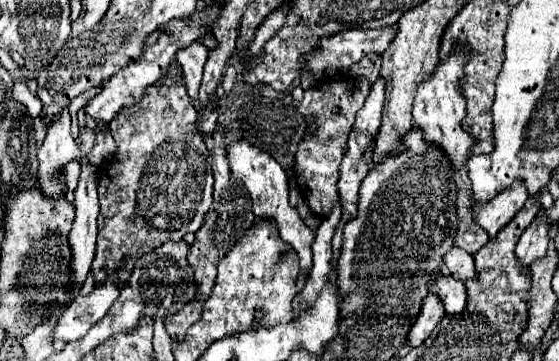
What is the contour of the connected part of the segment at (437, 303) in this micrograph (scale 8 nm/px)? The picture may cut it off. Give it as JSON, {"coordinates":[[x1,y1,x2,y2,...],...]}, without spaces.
{"coordinates":[[432,293,430,297,426,297,426,301,422,303,422,313,418,315,418,321,414,321,412,329,410,329,410,345,422,345,422,341,432,333,432,329,442,321,442,317,446,315,444,311,444,303,442,299]]}

